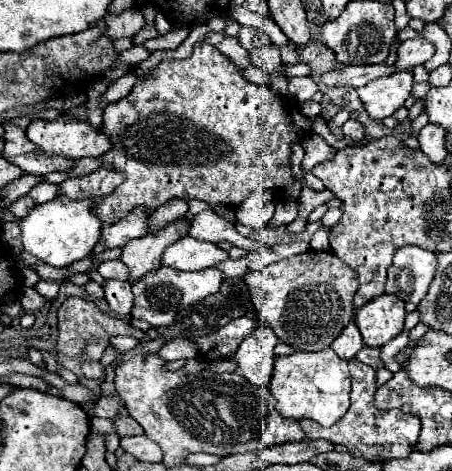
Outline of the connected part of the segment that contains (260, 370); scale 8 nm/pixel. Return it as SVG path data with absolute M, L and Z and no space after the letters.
M259 319L259 327L255 329L255 333L251 333L237 349L235 361L243 377L257 387L269 385L275 363L275 353L273 353L275 345L277 345L275 333L263 319Z

